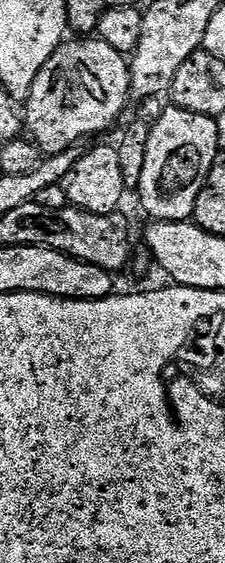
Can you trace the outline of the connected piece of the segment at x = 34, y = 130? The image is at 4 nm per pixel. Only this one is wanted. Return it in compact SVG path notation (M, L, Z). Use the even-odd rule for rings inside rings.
M80 36L77 42L65 40L42 64L30 88L22 118L28 121L31 141L45 155L60 154L83 138L108 130L130 102L132 72L125 55L114 52L99 36Z

